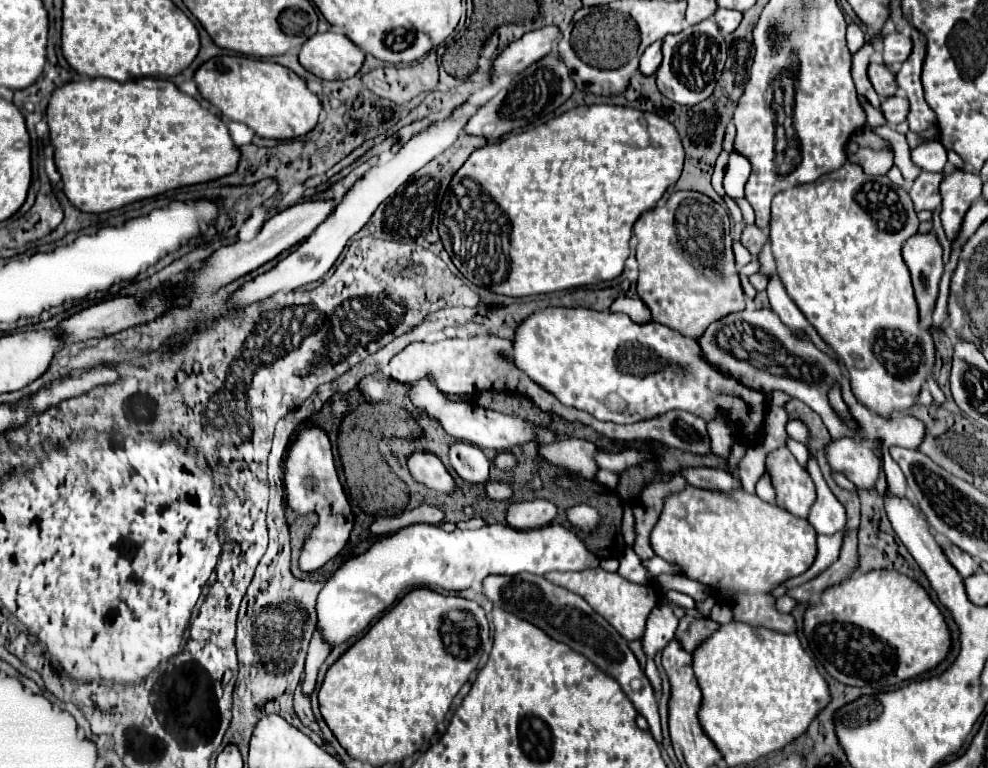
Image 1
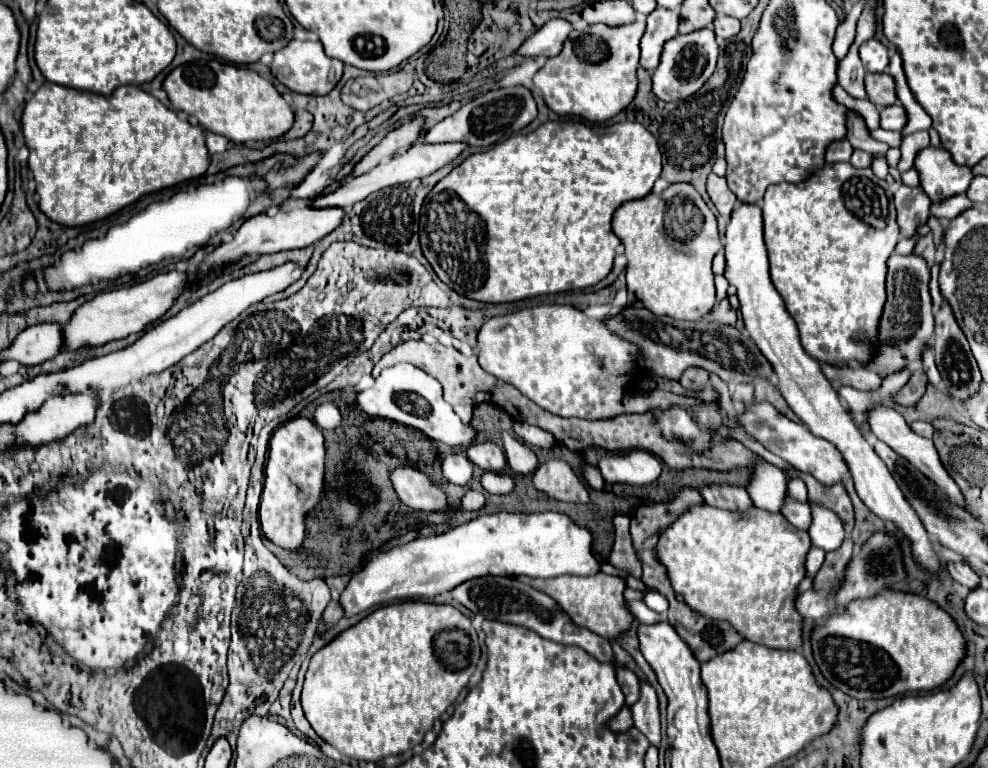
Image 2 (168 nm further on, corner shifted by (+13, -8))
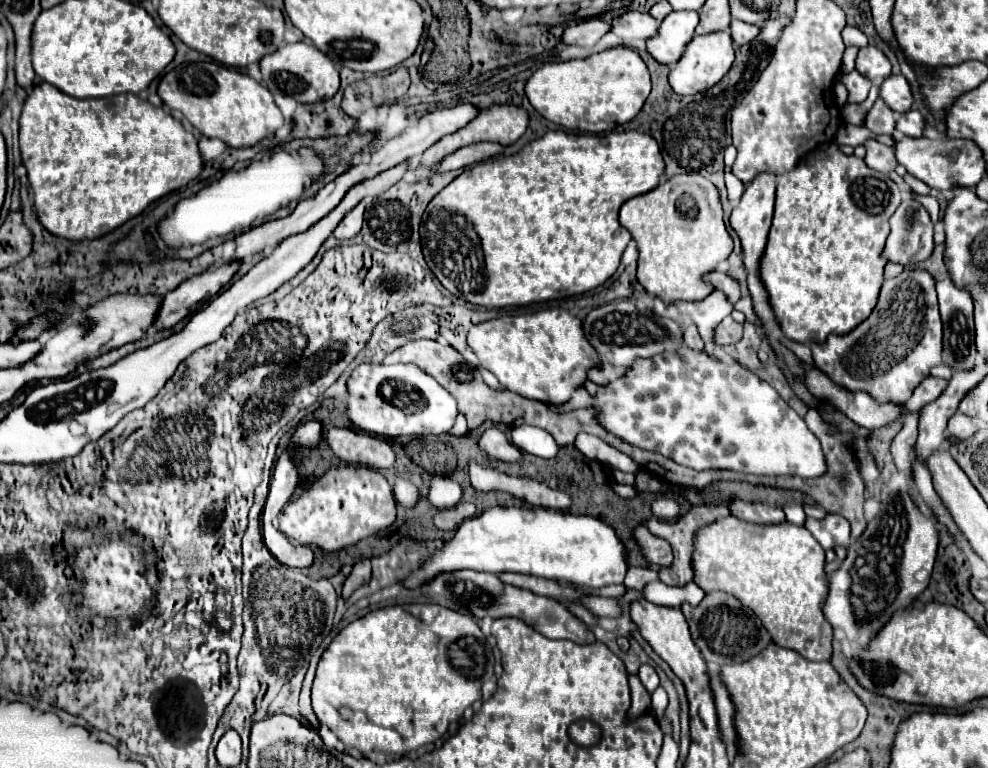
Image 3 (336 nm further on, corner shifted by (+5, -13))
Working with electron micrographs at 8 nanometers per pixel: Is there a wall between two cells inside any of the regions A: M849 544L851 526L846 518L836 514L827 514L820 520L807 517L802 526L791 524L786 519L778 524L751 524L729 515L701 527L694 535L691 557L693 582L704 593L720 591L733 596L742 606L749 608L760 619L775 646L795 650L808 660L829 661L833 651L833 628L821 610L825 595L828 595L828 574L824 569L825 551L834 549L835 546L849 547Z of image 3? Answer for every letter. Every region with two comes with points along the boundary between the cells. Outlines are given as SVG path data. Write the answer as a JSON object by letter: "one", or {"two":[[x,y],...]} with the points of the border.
{"A":{"two":[[802,525],[813,537],[825,550]]}}

